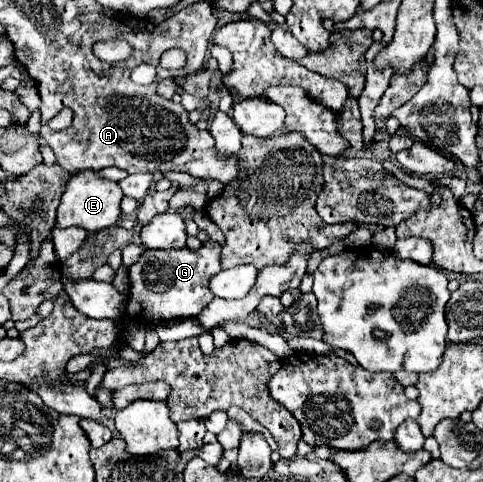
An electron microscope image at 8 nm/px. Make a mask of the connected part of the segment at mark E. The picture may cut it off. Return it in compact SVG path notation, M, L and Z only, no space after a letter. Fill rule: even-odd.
M83 171L69 179L67 189L61 197L61 205L57 209L57 223L55 227L67 229L67 227L81 227L87 233L97 233L101 229L117 225L121 217L121 187L117 183L109 183L107 179L99 179L97 171Z

